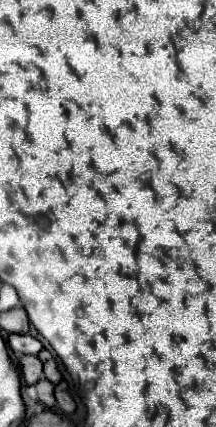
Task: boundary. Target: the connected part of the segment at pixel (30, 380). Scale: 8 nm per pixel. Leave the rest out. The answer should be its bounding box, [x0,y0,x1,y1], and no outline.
[19,356,43,384]

